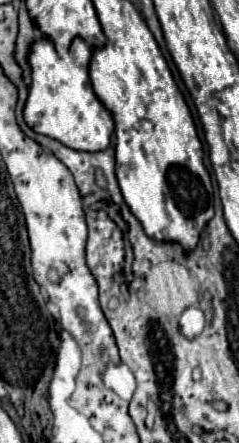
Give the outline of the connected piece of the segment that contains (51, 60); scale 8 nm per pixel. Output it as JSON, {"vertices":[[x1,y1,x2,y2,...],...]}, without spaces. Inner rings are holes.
{"vertices":[[47,36,35,40,27,56,31,68,31,86,23,108,23,116,27,126,39,134,55,138,73,150,99,152,105,150,111,142,113,118,91,88,89,60,91,46,81,38,75,38,71,42,69,56,65,58,55,52,55,46]]}

